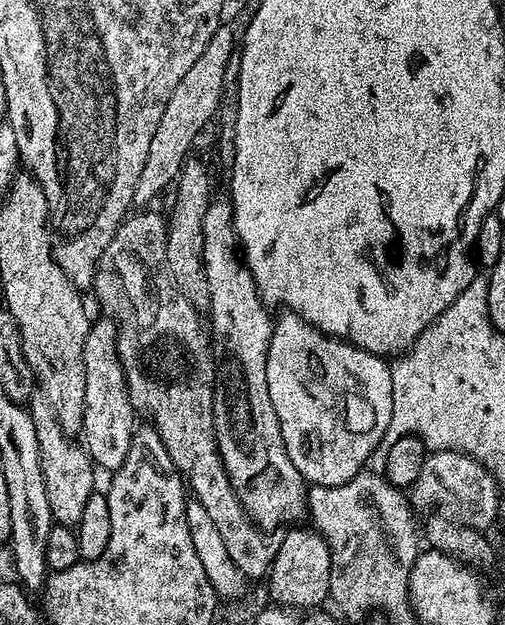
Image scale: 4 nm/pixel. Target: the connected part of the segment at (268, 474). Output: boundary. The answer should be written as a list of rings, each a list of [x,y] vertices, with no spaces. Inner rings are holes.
[[[213,197],[206,211],[206,217],[202,220],[202,234],[206,284],[210,284],[210,304],[207,309],[207,313],[212,314],[210,345],[212,359],[216,361],[216,387],[212,397],[216,443],[220,449],[222,464],[226,468],[228,479],[242,508],[261,531],[269,532],[268,530],[274,529],[275,526],[287,527],[289,524],[299,523],[296,521],[309,513],[309,487],[284,450],[278,416],[274,412],[274,404],[270,404],[270,388],[266,388],[266,356],[272,339],[274,318],[273,315],[268,315],[271,314],[269,307],[265,306],[260,298],[260,293],[254,284],[254,276],[250,276],[248,267],[244,264],[242,251],[236,240],[231,197]]]

